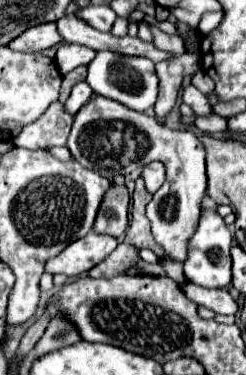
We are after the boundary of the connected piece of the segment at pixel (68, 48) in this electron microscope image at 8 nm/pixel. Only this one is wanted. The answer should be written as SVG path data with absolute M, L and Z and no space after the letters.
M59 45L57 49L57 55L55 55L55 61L59 65L59 71L63 75L67 75L69 71L73 71L75 67L81 67L81 65L87 65L95 59L95 51L89 49L89 47L81 47L81 45Z

